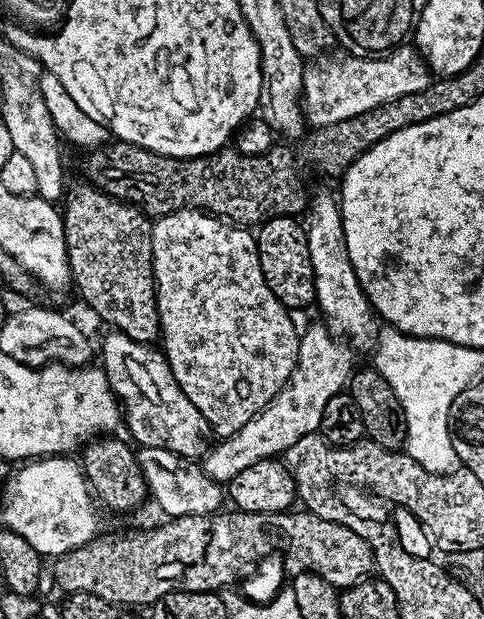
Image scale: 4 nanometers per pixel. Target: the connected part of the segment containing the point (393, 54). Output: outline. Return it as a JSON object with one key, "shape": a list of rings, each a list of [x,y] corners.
{"shape":[[[400,46],[386,54],[380,54],[374,58],[364,58],[362,56],[344,55],[344,60],[323,60],[327,58],[315,58],[310,61],[303,69],[303,115],[308,125],[324,128],[330,124],[341,122],[345,118],[353,118],[357,114],[365,114],[365,110],[373,110],[373,106],[381,106],[381,102],[389,102],[389,98],[401,98],[401,94],[417,94],[421,90],[425,90],[425,86],[429,86],[433,79],[433,73],[426,60],[419,55],[418,51],[411,46]]]}

